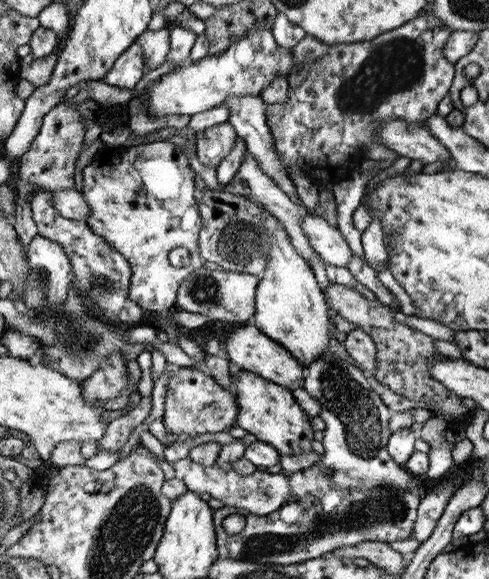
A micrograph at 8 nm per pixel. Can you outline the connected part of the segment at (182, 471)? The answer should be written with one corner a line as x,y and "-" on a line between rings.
188,458
173,462
172,467
175,470
175,476
186,484
190,484
195,493
201,493
204,497
213,497
226,506
244,509
257,516
267,516
267,514
279,511
289,504
289,498
292,496
292,486
287,476
281,473
255,471
253,474
242,476
229,467
201,466
196,462
193,464

